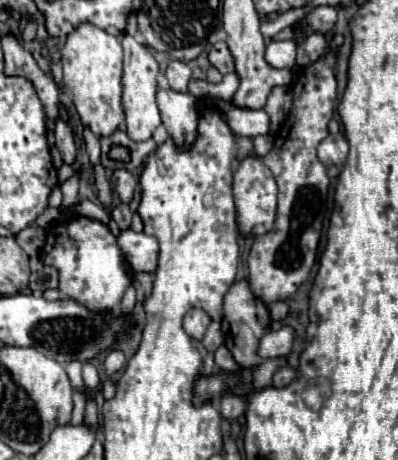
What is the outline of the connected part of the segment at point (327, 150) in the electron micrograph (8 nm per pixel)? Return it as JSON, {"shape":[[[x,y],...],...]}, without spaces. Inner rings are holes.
{"shape":[[[341,133],[327,135],[317,147],[317,157],[327,167],[343,165],[347,159],[347,153],[349,153],[349,145]]]}

